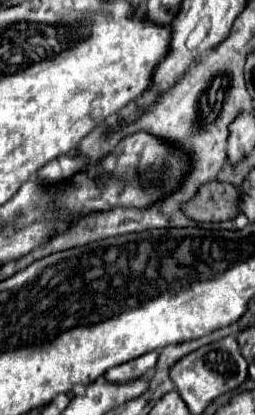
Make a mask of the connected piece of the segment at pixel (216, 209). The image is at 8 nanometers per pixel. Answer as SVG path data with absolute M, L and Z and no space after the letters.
M205 182L189 202L181 204L181 210L195 222L223 222L239 214L237 200L239 190L233 184Z

